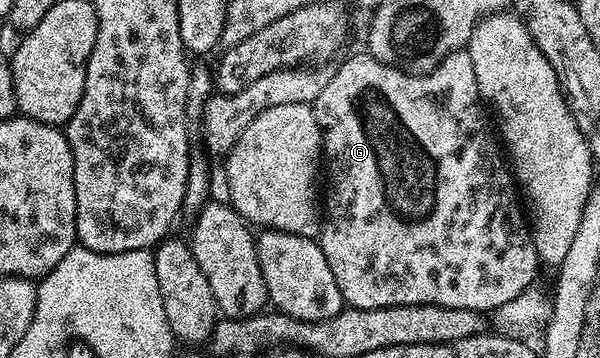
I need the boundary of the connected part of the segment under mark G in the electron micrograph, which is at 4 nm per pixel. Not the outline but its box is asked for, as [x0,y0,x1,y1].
[314,48,541,314]

